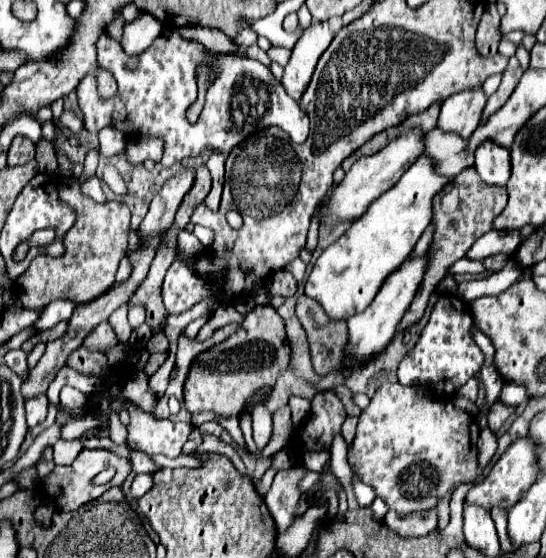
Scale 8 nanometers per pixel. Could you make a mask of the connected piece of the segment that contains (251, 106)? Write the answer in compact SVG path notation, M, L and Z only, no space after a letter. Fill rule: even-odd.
M170 27L168 35L160 35L136 57L126 55L120 43L104 31L96 47L98 63L112 71L118 81L118 93L108 101L98 99L96 79L92 75L82 77L76 95L86 131L98 133L102 127L112 127L120 129L126 137L160 137L164 141L164 155L160 161L164 167L174 167L184 159L204 153L204 149L228 155L250 133L270 125L284 129L296 143L304 143L308 137L308 115L284 91L282 83L272 77L266 65L246 55L210 55L202 43L184 39L178 27ZM208 57L212 57L214 81L206 89L206 103L198 121L190 123L186 119L186 109L198 97L198 67L202 59Z

